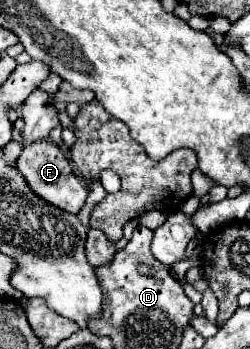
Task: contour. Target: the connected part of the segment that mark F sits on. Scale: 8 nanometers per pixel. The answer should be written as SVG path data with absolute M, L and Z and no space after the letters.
M48 139L26 145L22 149L22 155L18 157L18 169L22 171L22 175L30 183L30 189L36 195L42 195L42 199L46 199L48 203L52 203L64 211L70 211L70 213L78 213L82 209L86 195L88 195L88 189L74 175L72 165L66 159L66 155L56 145L52 145Z

